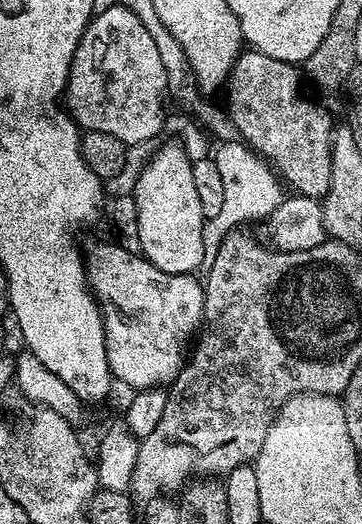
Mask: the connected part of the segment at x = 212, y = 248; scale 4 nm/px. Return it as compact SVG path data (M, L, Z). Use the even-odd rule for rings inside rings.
M235 140L220 142L218 149L213 153L224 186L224 202L217 216L206 220L203 233L203 263L201 269L208 271L215 263L228 234L233 229L247 225L255 219L268 218L273 210L277 209L284 201L285 189L278 179L276 172L246 143Z

